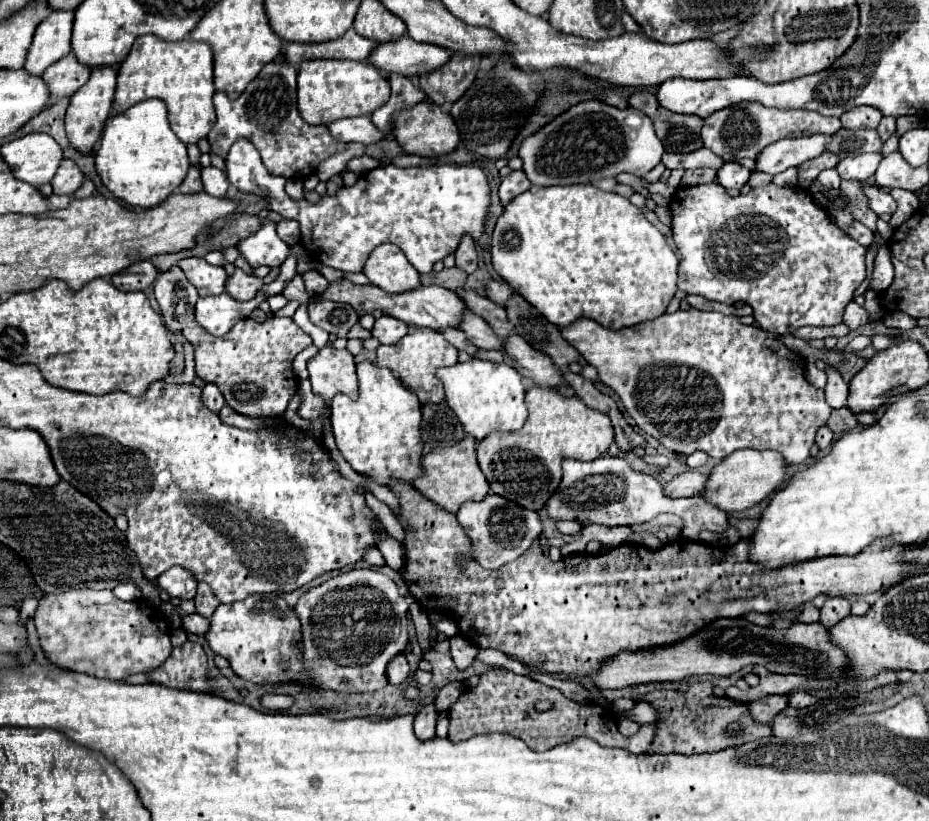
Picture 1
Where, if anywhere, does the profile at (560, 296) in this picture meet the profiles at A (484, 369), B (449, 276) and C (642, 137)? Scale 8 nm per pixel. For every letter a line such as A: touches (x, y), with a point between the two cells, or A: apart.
A: apart
B: apart
C: touches (561, 185)

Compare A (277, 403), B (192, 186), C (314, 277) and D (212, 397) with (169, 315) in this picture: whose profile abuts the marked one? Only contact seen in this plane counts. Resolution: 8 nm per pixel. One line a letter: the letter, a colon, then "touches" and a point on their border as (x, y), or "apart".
A: touches (188, 326)
B: apart
C: apart
D: apart

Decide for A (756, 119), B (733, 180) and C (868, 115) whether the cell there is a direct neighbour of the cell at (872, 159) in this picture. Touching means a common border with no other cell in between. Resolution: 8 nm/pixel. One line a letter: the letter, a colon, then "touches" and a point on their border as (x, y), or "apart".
A: apart
B: apart
C: apart

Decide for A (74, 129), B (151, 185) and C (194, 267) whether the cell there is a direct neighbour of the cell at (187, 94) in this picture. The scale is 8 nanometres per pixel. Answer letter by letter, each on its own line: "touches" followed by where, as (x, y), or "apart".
A: touches (114, 90)
B: touches (166, 113)
C: apart

